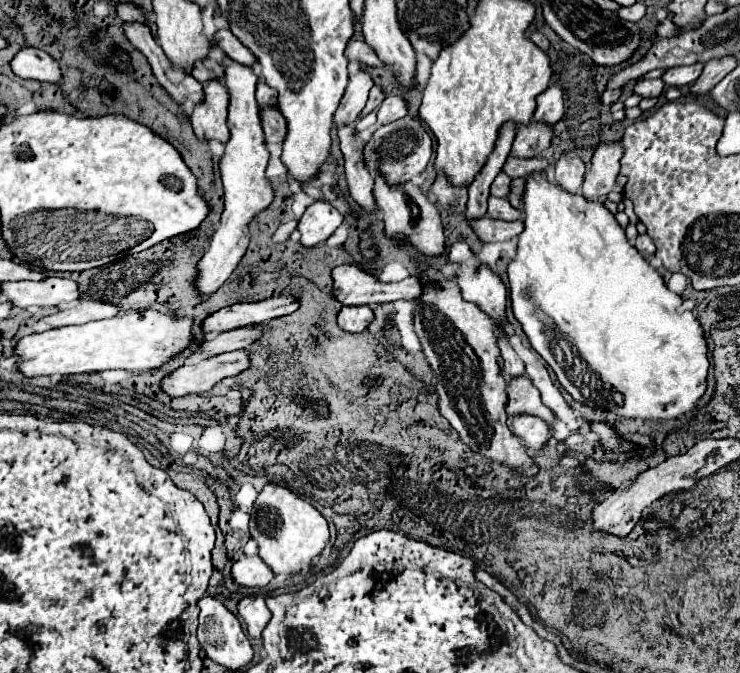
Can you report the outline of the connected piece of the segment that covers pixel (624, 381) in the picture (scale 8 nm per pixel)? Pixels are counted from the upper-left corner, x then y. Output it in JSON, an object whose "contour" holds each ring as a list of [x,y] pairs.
{"contour":[[[539,172],[527,176],[527,186],[523,194],[523,222],[525,230],[519,234],[519,244],[517,244],[517,256],[509,264],[509,296],[513,302],[513,314],[521,322],[523,332],[527,334],[531,346],[539,352],[539,356],[553,368],[559,384],[581,404],[599,408],[609,412],[615,412],[621,418],[641,418],[641,420],[675,420],[691,410],[697,408],[697,400],[705,394],[707,390],[707,370],[709,370],[709,360],[707,360],[707,340],[703,336],[703,328],[699,320],[683,308],[683,298],[673,294],[659,272],[651,268],[651,264],[627,242],[625,230],[617,224],[615,216],[601,204],[601,202],[589,202],[577,194],[567,194],[559,186],[551,184],[545,180]]]}

